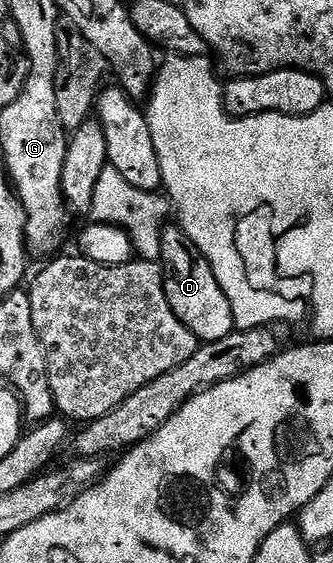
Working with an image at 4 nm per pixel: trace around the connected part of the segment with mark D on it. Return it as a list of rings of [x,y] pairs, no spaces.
[[[175,223],[166,224],[160,239],[160,264],[163,266],[163,290],[173,313],[196,338],[207,344],[234,332],[235,320],[228,296],[221,290],[209,261],[188,235]]]

